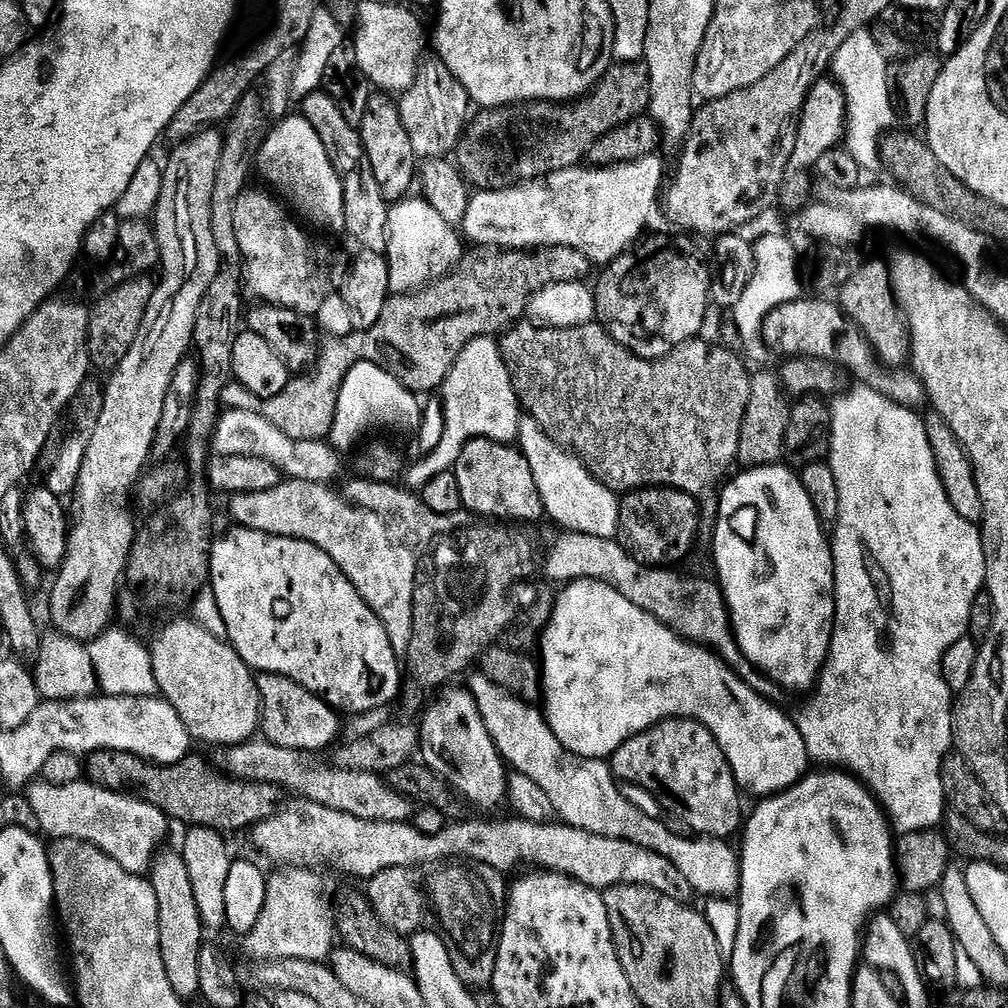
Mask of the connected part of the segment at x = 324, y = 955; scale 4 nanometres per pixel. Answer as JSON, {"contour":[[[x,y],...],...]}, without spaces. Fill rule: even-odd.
{"contour":[[[295,866],[281,869],[268,876],[266,902],[254,930],[243,937],[244,948],[256,962],[282,958],[327,961],[334,950],[332,939],[335,941],[338,936],[334,900],[328,897],[332,888],[323,871]]]}

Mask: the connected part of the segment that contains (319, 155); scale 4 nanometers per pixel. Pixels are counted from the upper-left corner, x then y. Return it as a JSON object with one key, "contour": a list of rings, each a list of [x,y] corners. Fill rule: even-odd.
{"contour":[[[299,114],[289,115],[277,124],[280,125],[276,128],[276,136],[268,134],[265,137],[255,160],[261,178],[269,184],[265,185],[285,205],[291,206],[297,213],[300,211],[305,221],[313,220],[324,228],[343,229],[342,182],[326,154],[326,146],[322,146],[322,138],[318,138],[314,126],[310,126],[310,122]]]}

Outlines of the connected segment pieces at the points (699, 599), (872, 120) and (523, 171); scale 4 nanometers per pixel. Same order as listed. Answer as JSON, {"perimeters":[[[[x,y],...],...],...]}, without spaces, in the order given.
{"perimeters":[[[[564,530],[559,534],[561,536],[549,546],[548,553],[544,556],[544,572],[550,579],[557,580],[557,585],[570,584],[573,580],[593,580],[618,590],[622,598],[634,602],[638,610],[650,614],[681,640],[699,644],[719,656],[728,665],[728,669],[762,699],[770,700],[777,706],[785,703],[785,689],[755,668],[740,652],[736,636],[732,633],[732,620],[728,617],[724,591],[715,579],[690,580],[678,576],[674,573],[676,571],[667,567],[650,568],[646,564],[640,564],[617,539],[594,538],[594,534],[571,530]]],[[[868,30],[855,32],[850,38],[846,38],[846,42],[842,42],[842,48],[832,59],[830,72],[844,91],[844,105],[848,107],[846,147],[854,162],[858,162],[865,173],[881,171],[880,142],[898,124],[898,112],[890,91],[890,68],[888,72],[887,67],[889,65],[876,44],[875,35]]],[[[613,63],[614,66],[608,73],[601,75],[597,79],[593,89],[586,96],[581,96],[579,100],[572,102],[557,102],[555,100],[529,100],[527,104],[505,104],[502,108],[486,108],[471,117],[470,123],[465,127],[464,133],[458,143],[458,155],[455,157],[454,163],[461,176],[468,181],[469,185],[476,190],[491,190],[494,188],[512,188],[515,184],[525,184],[531,180],[540,180],[543,176],[554,174],[558,170],[566,170],[567,168],[577,167],[587,157],[589,150],[594,146],[594,142],[598,142],[598,138],[602,138],[602,134],[610,134],[610,130],[614,130],[618,126],[622,126],[622,122],[630,122],[630,118],[642,116],[648,110],[648,78],[643,67],[637,66],[635,63]]]]}

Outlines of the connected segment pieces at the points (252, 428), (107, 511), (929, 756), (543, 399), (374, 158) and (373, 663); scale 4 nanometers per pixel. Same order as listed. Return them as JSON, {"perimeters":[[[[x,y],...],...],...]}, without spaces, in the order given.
{"perimeters":[[[[229,408],[221,411],[216,422],[216,429],[212,433],[211,447],[215,455],[244,455],[264,459],[290,480],[331,485],[332,479],[340,472],[341,457],[331,443],[324,440],[286,438],[282,430],[278,430],[270,422],[266,422],[266,418],[252,413],[251,410]]],[[[208,128],[194,138],[175,145],[167,161],[172,163],[172,176],[180,184],[180,196],[176,196],[176,212],[184,216],[184,224],[192,228],[196,236],[196,248],[200,248],[200,264],[192,272],[192,280],[184,284],[184,292],[176,300],[150,298],[142,326],[122,362],[111,369],[112,376],[103,385],[104,405],[101,417],[86,446],[78,474],[74,498],[76,516],[71,517],[68,533],[68,553],[55,573],[52,597],[48,600],[48,616],[59,635],[70,640],[91,642],[108,631],[117,615],[116,593],[124,578],[128,556],[138,535],[138,527],[132,521],[128,509],[128,496],[133,495],[145,471],[148,455],[153,455],[158,422],[162,422],[162,405],[166,389],[174,370],[189,355],[193,347],[192,335],[198,306],[210,290],[210,282],[220,270],[220,247],[208,228],[208,214],[214,180],[218,175],[218,162],[223,150],[223,131]]],[[[852,386],[845,396],[837,395],[836,401],[831,401],[830,411],[832,414],[832,427],[830,429],[830,447],[826,453],[826,462],[834,470],[834,482],[838,486],[838,518],[834,525],[834,531],[831,533],[830,543],[832,545],[832,561],[834,562],[834,586],[836,587],[836,621],[832,627],[832,641],[830,642],[830,650],[828,651],[828,660],[824,663],[824,668],[820,671],[820,678],[814,685],[814,691],[811,693],[812,701],[801,710],[800,713],[795,713],[794,719],[798,730],[802,734],[802,738],[806,742],[806,750],[808,751],[809,761],[818,763],[820,766],[831,766],[836,770],[843,770],[856,777],[873,796],[880,802],[880,807],[884,810],[884,815],[888,817],[893,829],[897,833],[903,834],[906,832],[917,832],[918,830],[926,830],[927,828],[936,828],[937,825],[945,819],[946,816],[946,801],[944,798],[944,787],[942,786],[942,778],[940,777],[940,767],[942,762],[953,751],[952,743],[952,706],[954,703],[954,694],[946,686],[946,682],[942,678],[942,658],[946,654],[946,650],[950,650],[950,646],[954,646],[954,642],[958,642],[969,631],[970,621],[972,619],[972,607],[976,605],[976,597],[981,595],[984,587],[984,555],[982,554],[982,538],[980,537],[979,527],[970,522],[966,522],[966,518],[958,518],[958,514],[954,514],[954,508],[950,506],[950,502],[946,498],[946,492],[940,482],[940,472],[936,469],[936,459],[932,453],[932,447],[928,441],[928,429],[923,419],[919,420],[917,413],[910,408],[903,408],[894,402],[887,400],[882,394],[878,394],[873,388],[863,386]]],[[[520,322],[507,329],[499,337],[498,343],[504,365],[508,367],[512,385],[520,400],[521,409],[527,413],[531,420],[538,422],[541,430],[559,448],[564,448],[565,451],[572,453],[582,461],[588,467],[589,474],[601,484],[605,484],[611,492],[627,494],[635,492],[637,488],[673,488],[700,498],[708,494],[703,494],[703,492],[710,491],[716,483],[719,485],[729,475],[728,467],[737,463],[738,438],[742,432],[742,418],[746,414],[746,402],[750,402],[752,376],[749,365],[736,352],[737,357],[728,348],[719,348],[716,344],[707,344],[704,338],[697,338],[688,340],[685,344],[679,344],[661,359],[644,360],[641,356],[635,356],[633,352],[628,351],[618,342],[614,342],[614,338],[610,338],[608,331],[598,322],[570,326],[569,328],[541,327],[537,323]]],[[[371,93],[364,110],[363,120],[361,120],[358,125],[358,131],[363,140],[363,146],[367,152],[367,157],[370,158],[371,168],[374,170],[374,176],[383,192],[384,200],[393,204],[396,203],[396,201],[403,199],[409,193],[407,191],[411,186],[412,188],[414,186],[418,172],[418,157],[410,143],[410,136],[407,134],[406,128],[402,126],[402,120],[397,103],[385,93]]],[[[239,526],[233,527],[231,530],[233,532],[226,533],[221,540],[219,537],[212,545],[210,587],[214,598],[218,598],[218,610],[222,610],[222,622],[226,622],[227,641],[233,650],[247,662],[249,668],[260,674],[273,672],[298,682],[307,692],[313,692],[340,714],[345,714],[344,712],[359,714],[391,705],[391,700],[393,703],[399,697],[402,683],[402,664],[401,661],[396,661],[399,660],[398,653],[390,646],[390,638],[386,634],[382,622],[378,622],[374,610],[370,610],[370,606],[366,606],[366,602],[360,597],[358,590],[354,590],[354,586],[342,574],[342,570],[338,570],[338,566],[334,566],[332,559],[322,550],[318,550],[318,546],[305,540],[271,536],[270,534],[262,534],[258,530]]]]}

